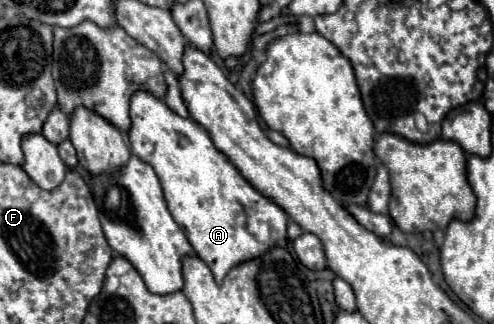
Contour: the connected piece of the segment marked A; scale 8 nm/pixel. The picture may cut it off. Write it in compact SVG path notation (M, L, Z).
M137 90L131 96L131 128L127 136L133 154L153 166L171 216L185 230L195 254L211 268L217 284L233 266L259 256L273 244L287 244L287 214L259 194L213 148L209 134L197 122L181 118L151 92Z

